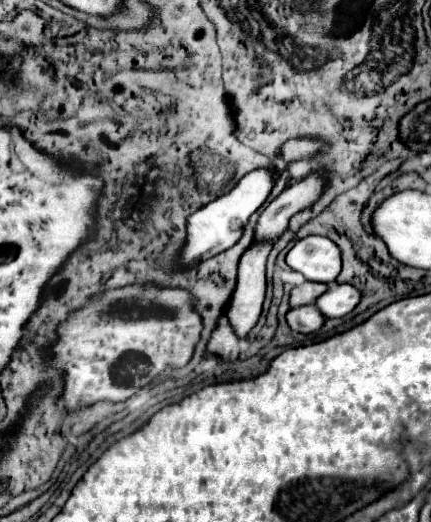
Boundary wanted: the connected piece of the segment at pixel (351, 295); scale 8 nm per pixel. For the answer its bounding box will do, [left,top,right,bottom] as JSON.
[317,285,361,317]

